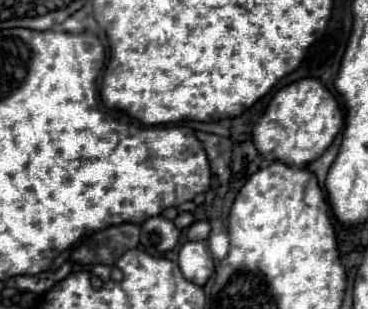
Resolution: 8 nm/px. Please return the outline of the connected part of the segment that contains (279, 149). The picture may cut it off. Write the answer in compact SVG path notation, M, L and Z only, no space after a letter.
M305 78L285 86L273 96L265 114L255 124L251 136L261 158L281 160L285 164L303 168L309 162L317 160L329 148L341 126L343 112L335 96L319 80Z

